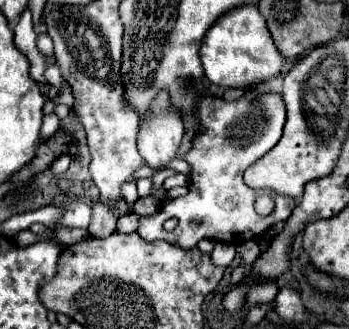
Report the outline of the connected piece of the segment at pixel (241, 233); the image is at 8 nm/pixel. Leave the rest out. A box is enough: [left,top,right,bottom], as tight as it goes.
[137,91,297,249]

